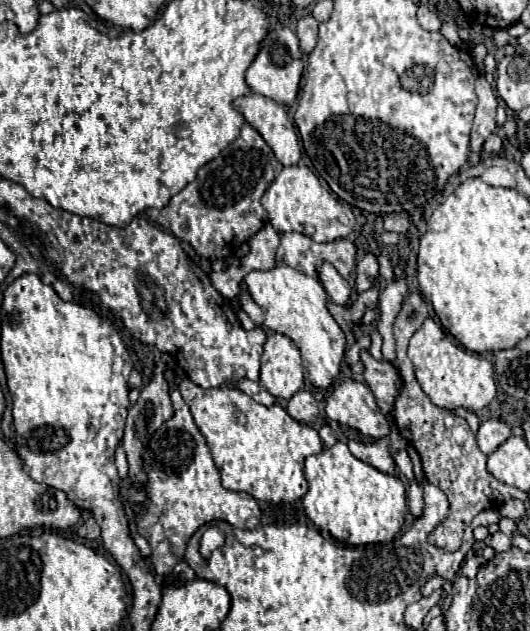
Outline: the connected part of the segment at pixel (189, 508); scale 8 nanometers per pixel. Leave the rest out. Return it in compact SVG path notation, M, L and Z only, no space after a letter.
M179 387L171 391L175 415L153 433L143 457L149 475L149 507L147 515L137 515L137 527L151 545L151 563L157 575L169 575L173 567L183 561L185 545L201 525L227 521L239 529L255 529L261 517L259 505L249 493L235 493L221 487L219 471L211 459L205 437L197 429L193 415L177 389Z

